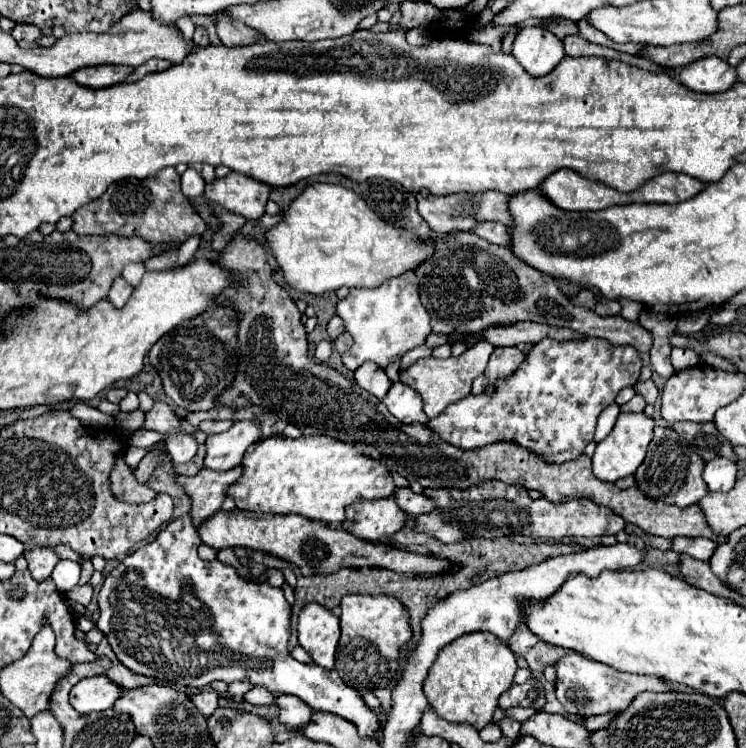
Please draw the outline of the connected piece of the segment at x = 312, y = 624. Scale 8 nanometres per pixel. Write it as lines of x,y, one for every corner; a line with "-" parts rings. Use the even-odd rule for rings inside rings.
320,604
304,606
298,616
298,642
322,668
334,668
334,652
340,638
340,620

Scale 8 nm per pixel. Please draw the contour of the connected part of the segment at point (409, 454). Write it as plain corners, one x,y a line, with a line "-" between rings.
236,236
224,248
224,252
218,256
218,260
222,262
224,268
232,268
236,272
254,272
252,276
238,274
240,282
246,282
244,290
234,288
234,290
228,290
224,294
224,298
232,300
238,306
236,310
240,314
240,332
238,332
240,364
238,364
234,384
218,398
218,404
226,404
226,406
234,406
234,408
246,408
250,404
258,404
258,406
270,408
270,410
278,412
278,416
282,416
282,420
298,426
304,434
308,434
308,436
310,434
324,434
324,436
330,436
330,438
340,438
346,444
358,446
358,452
362,452
364,456
370,456
372,460
384,462
384,466
388,466
390,472
398,472
406,480
420,482
424,488
468,488
472,484
482,482
482,480
496,478
496,480
502,480
502,482
508,482
508,484
524,486
528,490
538,490
550,502
568,502
568,500
574,500
574,498
588,498
588,500
596,502
598,506
606,506
606,508
614,510
614,514
618,514
626,522
642,528
646,534
664,536
664,538
704,536
704,538
712,538
714,542
724,542
726,540
726,536
716,536
708,528
708,524
704,520
704,514
698,506
688,506
688,508
682,510
678,506
668,506
664,502
654,502
654,500
646,498
636,486
628,488
628,490
620,490
614,484
598,480
592,474
592,460
586,454
580,454
578,458
574,458
570,462
562,462
562,464
554,462
552,466
548,466
548,462
540,462
540,458
532,458
532,454
528,454
528,450
520,450
520,446
512,446
508,442
498,442
498,444
486,446
484,450
464,450
462,452
460,448
456,448
448,442
436,442
436,434
434,432
428,434
428,426
398,422
376,396
360,390
360,386
358,386
358,392
342,392
346,388
352,388
352,382
348,378
344,378
342,374
338,374
336,370
328,368
326,364
314,364
308,358
306,330
300,322
300,312
298,312
294,300
290,298
290,294
284,288
276,286
276,282
272,280
272,270
266,262
264,246
260,242

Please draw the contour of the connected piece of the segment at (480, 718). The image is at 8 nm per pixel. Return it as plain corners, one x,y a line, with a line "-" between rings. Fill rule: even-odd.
468,634
440,650
424,680
424,694
440,718
482,730
492,722
500,694
514,684
516,668
516,656
494,634

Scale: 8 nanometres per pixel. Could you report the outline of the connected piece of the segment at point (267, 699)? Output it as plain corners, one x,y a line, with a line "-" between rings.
254,686
252,690
248,690
248,692
244,694
244,700
250,702
250,704
272,704
272,702
274,702
274,696
268,694
268,690

